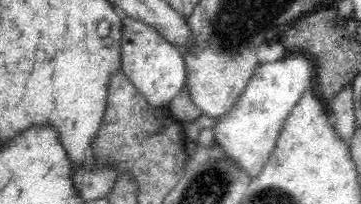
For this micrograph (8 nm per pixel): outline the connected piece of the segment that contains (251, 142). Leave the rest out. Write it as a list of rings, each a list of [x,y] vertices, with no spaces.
[[[291,55],[275,63],[261,63],[233,109],[212,128],[216,145],[223,149],[229,161],[236,162],[248,174],[251,181],[269,161],[285,121],[314,80],[313,63],[301,55]]]

